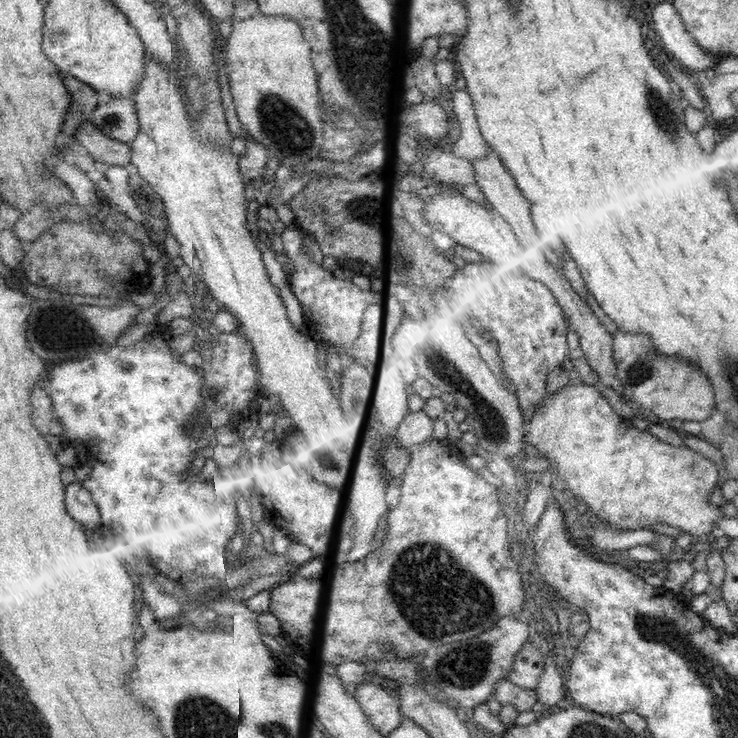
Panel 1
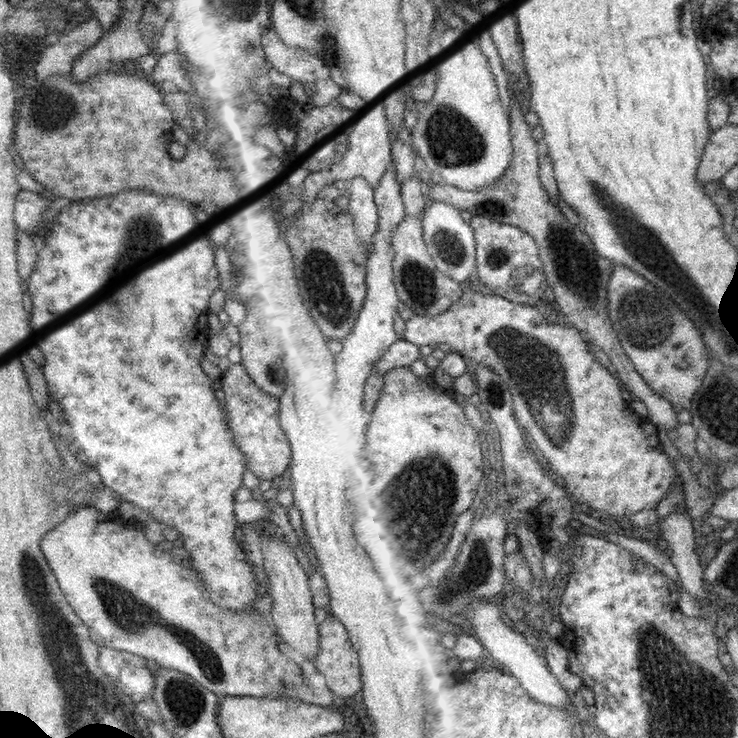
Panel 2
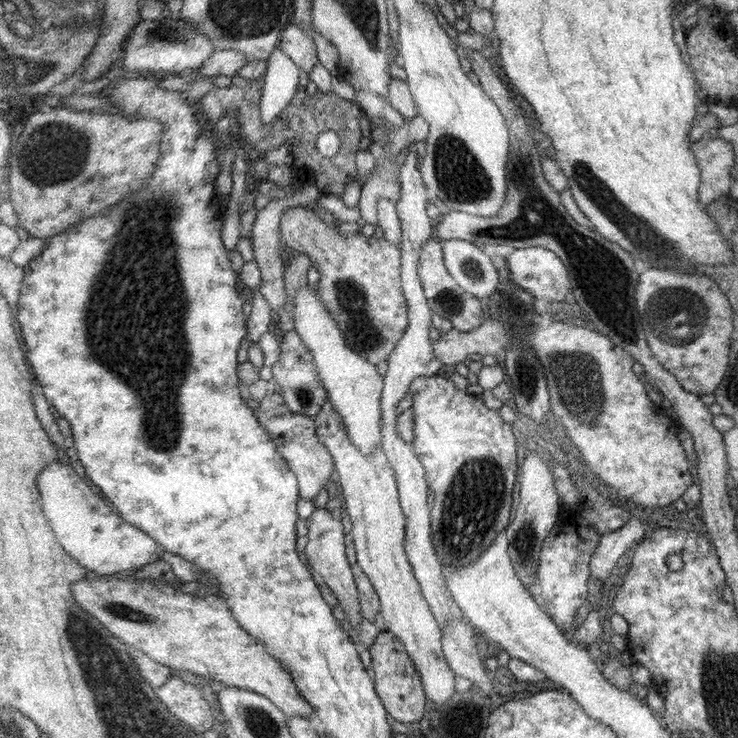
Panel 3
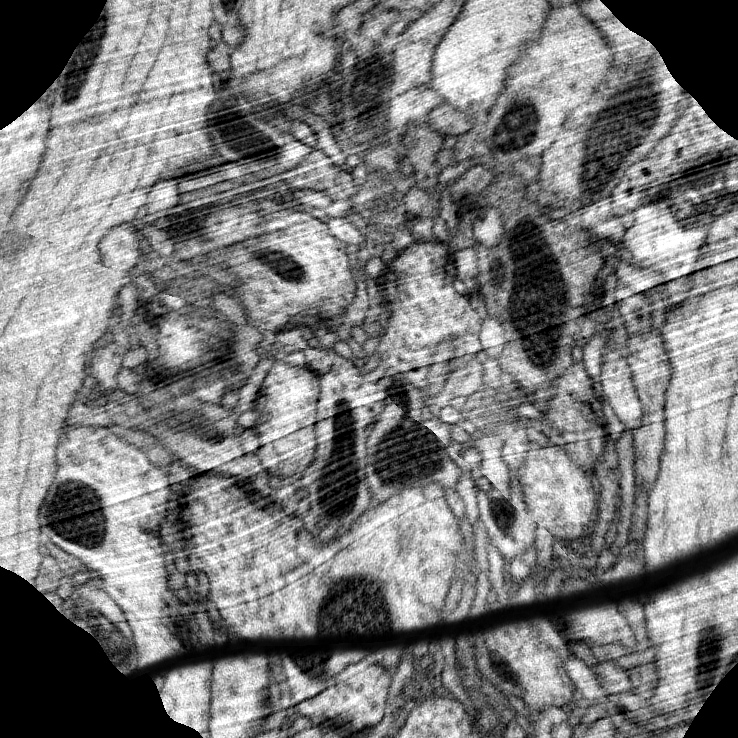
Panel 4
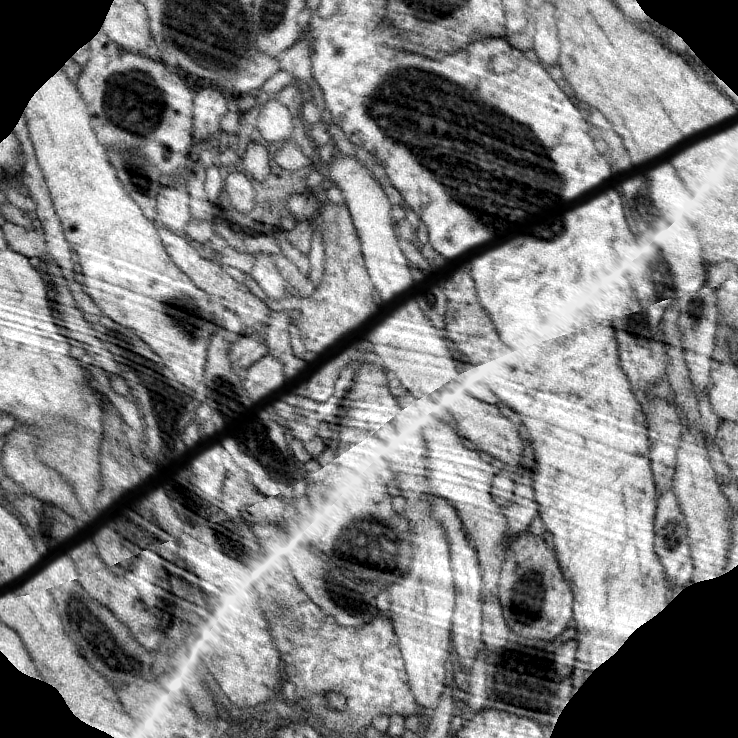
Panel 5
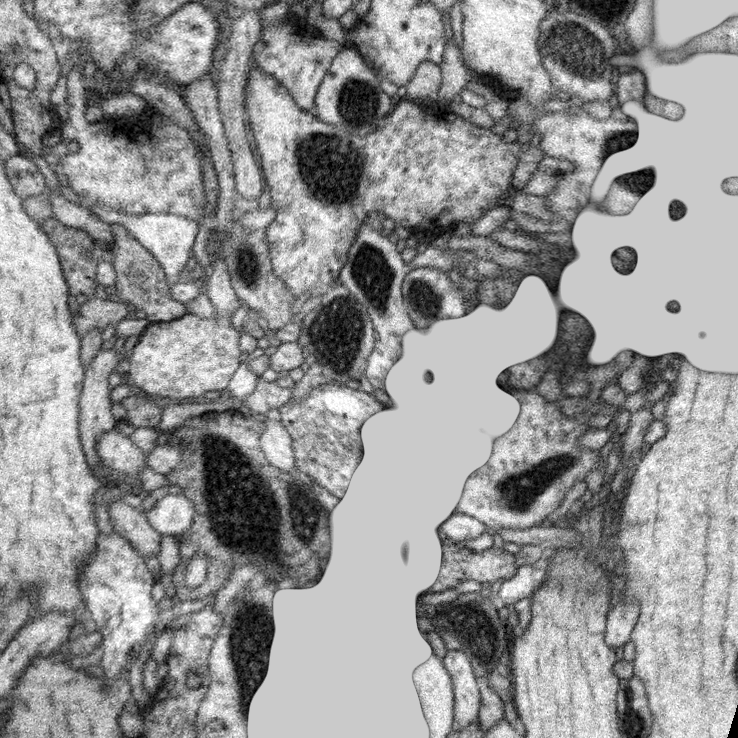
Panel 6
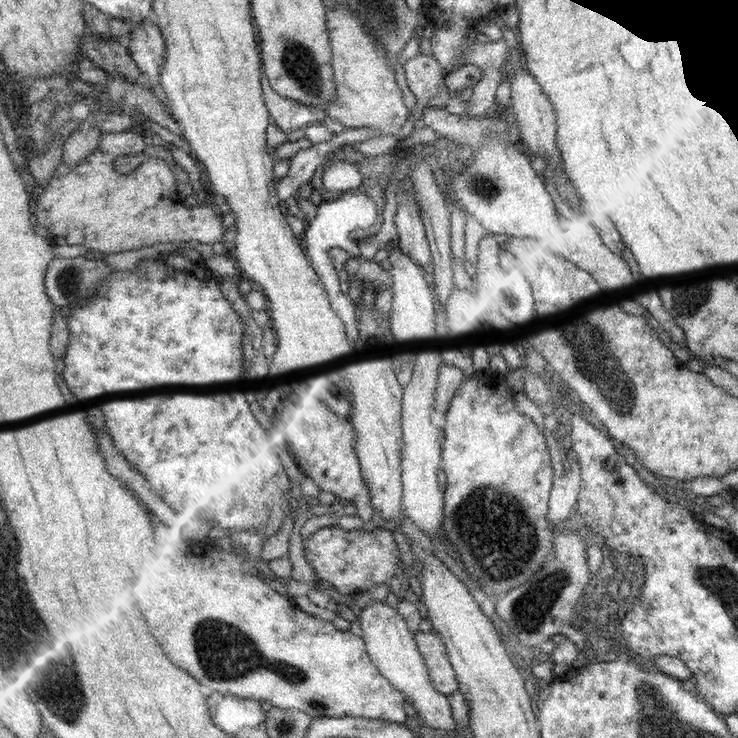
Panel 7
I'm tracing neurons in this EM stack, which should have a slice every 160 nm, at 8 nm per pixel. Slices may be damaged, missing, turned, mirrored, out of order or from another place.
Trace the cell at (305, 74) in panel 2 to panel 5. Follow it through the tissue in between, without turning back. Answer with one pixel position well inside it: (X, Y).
(209, 107)

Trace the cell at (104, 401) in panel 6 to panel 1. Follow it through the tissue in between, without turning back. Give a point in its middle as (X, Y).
(494, 181)

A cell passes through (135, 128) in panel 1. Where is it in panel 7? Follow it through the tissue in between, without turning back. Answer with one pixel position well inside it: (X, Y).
(146, 45)

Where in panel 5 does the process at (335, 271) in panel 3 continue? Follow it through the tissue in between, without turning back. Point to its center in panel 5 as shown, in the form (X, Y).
(341, 320)

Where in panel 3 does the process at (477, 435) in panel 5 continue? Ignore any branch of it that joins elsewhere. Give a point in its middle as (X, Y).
(326, 554)

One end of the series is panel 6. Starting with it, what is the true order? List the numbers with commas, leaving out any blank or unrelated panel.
6, 4, 1, 7, 2, 3, 5

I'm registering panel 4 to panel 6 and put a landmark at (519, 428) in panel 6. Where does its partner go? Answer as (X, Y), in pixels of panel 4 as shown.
(252, 296)

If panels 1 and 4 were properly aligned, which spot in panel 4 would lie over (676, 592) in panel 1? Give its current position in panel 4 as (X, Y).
(522, 723)

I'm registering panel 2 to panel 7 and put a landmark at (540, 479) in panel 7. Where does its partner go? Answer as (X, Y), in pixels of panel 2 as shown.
(465, 482)

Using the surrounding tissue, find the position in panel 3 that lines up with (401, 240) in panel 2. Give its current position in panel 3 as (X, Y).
(434, 273)

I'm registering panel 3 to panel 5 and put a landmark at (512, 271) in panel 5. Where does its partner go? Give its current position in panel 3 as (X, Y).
(223, 434)

